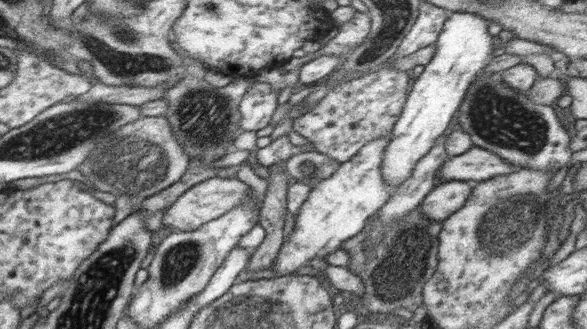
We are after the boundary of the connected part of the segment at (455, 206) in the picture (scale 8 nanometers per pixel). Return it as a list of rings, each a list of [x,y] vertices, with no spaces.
[[[460,180],[435,186],[421,202],[422,212],[429,219],[442,222],[465,205],[472,189],[470,182]]]

